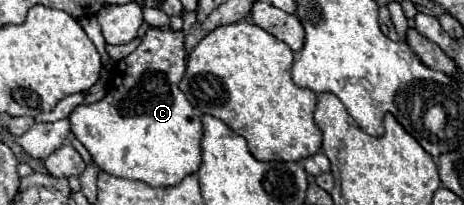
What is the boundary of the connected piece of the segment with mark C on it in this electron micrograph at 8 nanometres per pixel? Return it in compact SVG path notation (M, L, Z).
M151 26L135 52L115 64L113 78L123 80L113 80L109 92L99 102L79 104L71 110L71 132L103 172L141 180L149 186L173 186L199 170L203 124L179 90L183 72L183 32Z

